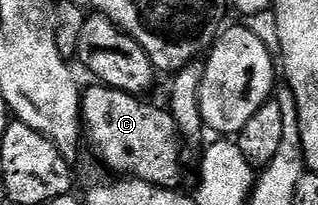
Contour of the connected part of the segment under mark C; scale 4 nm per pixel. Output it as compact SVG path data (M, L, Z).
M100 82L92 86L94 88L86 87L81 97L83 128L98 158L113 171L110 173L146 180L159 188L176 189L181 180L183 137L172 112L144 104L144 99Z

